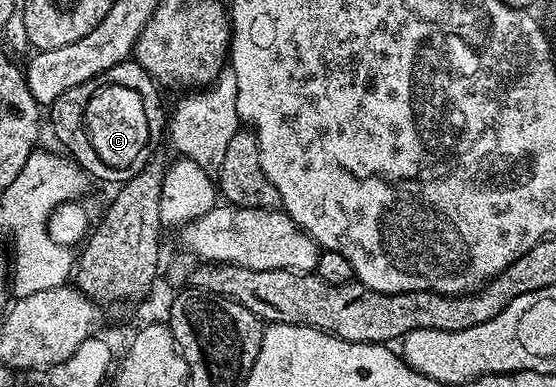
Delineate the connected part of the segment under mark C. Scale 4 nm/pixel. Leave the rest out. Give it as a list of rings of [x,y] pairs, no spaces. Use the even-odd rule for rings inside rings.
[[[114,80],[114,88],[110,90],[106,82],[106,92],[94,98],[94,102],[88,100],[86,108],[82,108],[80,116],[84,144],[80,148],[90,148],[94,154],[100,154],[104,158],[104,166],[118,170],[118,172],[131,172],[133,176],[140,174],[144,166],[152,159],[152,124],[150,114],[146,112],[146,100],[140,94],[140,88],[132,86],[118,86]]]

